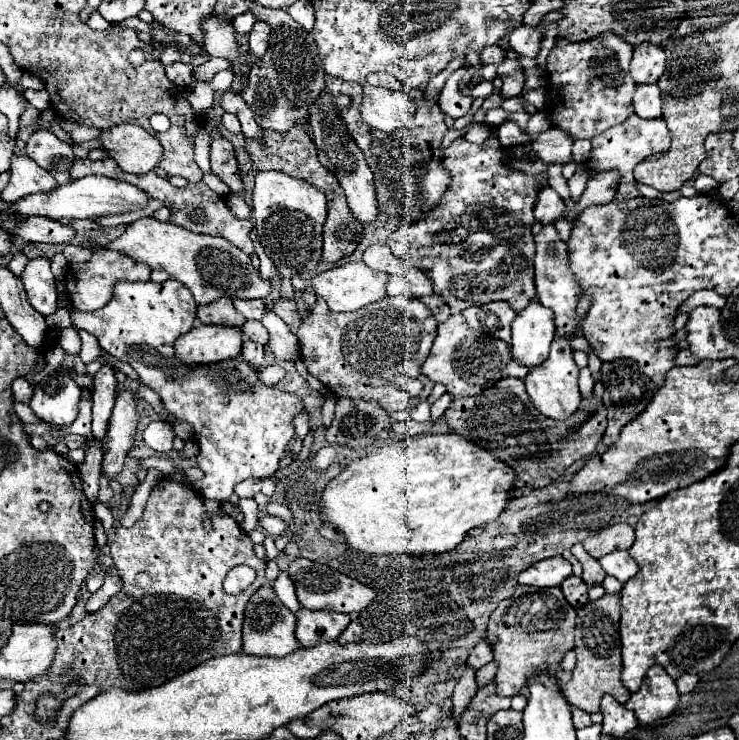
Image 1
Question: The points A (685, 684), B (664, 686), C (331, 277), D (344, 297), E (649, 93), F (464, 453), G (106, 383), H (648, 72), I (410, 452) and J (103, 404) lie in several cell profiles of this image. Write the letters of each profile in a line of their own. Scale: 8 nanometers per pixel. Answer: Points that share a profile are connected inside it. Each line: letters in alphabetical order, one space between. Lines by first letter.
A
B
C D
E
F I
G J
H

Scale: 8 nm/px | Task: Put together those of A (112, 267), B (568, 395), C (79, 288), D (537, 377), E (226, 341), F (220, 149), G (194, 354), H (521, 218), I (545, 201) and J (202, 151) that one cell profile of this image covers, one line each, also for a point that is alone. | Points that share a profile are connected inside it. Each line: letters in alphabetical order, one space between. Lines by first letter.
A C
B D
E G
F
H
I
J

